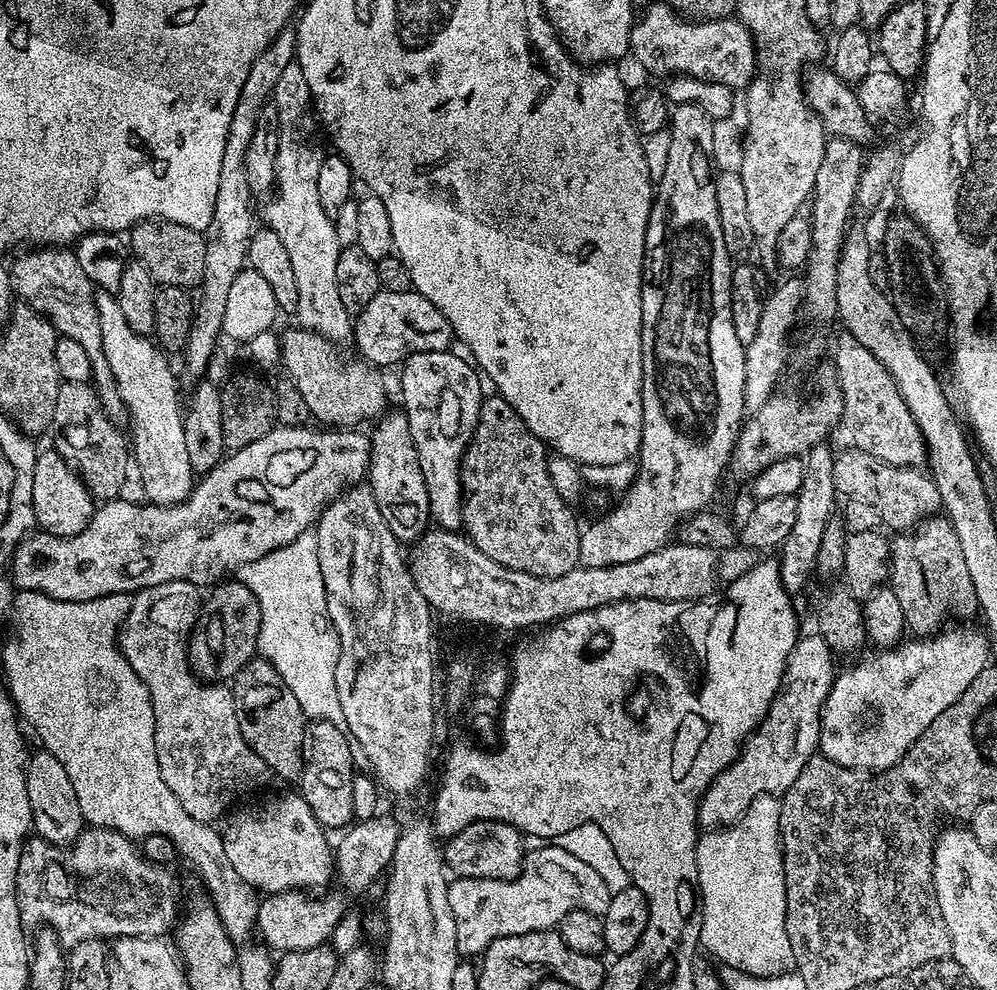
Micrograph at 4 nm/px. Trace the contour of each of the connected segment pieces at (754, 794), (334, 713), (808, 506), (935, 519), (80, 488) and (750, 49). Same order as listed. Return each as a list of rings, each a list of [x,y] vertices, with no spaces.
[[[814,632],[812,636],[804,635],[797,641],[794,650],[788,656],[786,670],[783,674],[781,689],[764,715],[759,728],[745,740],[739,757],[723,771],[708,787],[700,800],[698,822],[706,828],[720,828],[739,820],[741,814],[760,796],[781,795],[794,784],[794,779],[802,772],[802,766],[817,753],[820,745],[821,716],[824,704],[828,700],[836,677],[834,670],[834,653],[823,636]]]
[[[315,531],[303,532],[294,542],[242,566],[238,578],[258,598],[258,610],[262,610],[259,655],[278,670],[290,694],[298,698],[305,717],[343,725],[342,702],[338,700],[336,685],[340,643],[328,621],[326,586],[322,582],[322,566],[318,566]]]
[[[824,442],[815,444],[806,454],[806,459],[803,461],[805,464],[802,464],[800,491],[795,495],[798,502],[798,515],[794,518],[794,526],[778,552],[780,577],[784,589],[790,594],[802,591],[804,583],[808,580],[808,574],[810,578],[810,573],[816,567],[818,548],[822,545],[826,524],[838,508],[838,504],[836,506],[838,493],[834,482],[834,452],[826,445],[827,443]]]
[[[941,515],[929,516],[927,520],[920,521],[915,528],[902,532],[891,537],[891,560],[889,562],[888,580],[890,587],[894,590],[894,594],[898,594],[898,606],[902,606],[902,614],[904,615],[904,623],[909,633],[915,634],[920,638],[928,638],[933,634],[941,631],[945,627],[947,616],[972,616],[977,615],[980,603],[976,597],[974,590],[974,582],[970,578],[970,569],[966,567],[966,558],[962,555],[962,545],[958,542],[958,534],[954,534],[954,526],[946,518]]]
[[[54,450],[41,451],[34,462],[34,498],[32,509],[36,528],[52,536],[77,536],[92,521],[94,501],[80,475],[68,465],[66,458]]]
[[[668,2],[652,4],[641,16],[639,13],[632,26],[628,47],[631,59],[636,59],[646,71],[664,77],[669,74],[680,78],[693,76],[696,80],[712,82],[714,86],[744,88],[756,73],[756,47],[752,44],[752,33],[739,19],[690,20],[673,12]]]

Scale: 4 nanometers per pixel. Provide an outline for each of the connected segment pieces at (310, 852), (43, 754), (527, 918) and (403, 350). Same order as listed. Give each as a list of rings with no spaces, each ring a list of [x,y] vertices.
[[[272,796],[261,804],[248,804],[245,808],[236,806],[223,817],[218,831],[222,838],[222,846],[226,846],[226,855],[230,858],[230,866],[238,870],[238,874],[257,893],[271,894],[274,892],[295,892],[297,890],[316,890],[324,888],[328,879],[334,876],[334,848],[328,845],[329,833],[323,824],[319,824],[306,806],[304,797]]]
[[[43,750],[33,751],[28,757],[26,770],[26,798],[30,798],[30,814],[35,835],[46,842],[67,846],[79,838],[86,827],[82,806],[78,806],[78,794],[70,783],[70,774],[54,758],[54,754]]]
[[[552,842],[549,843],[547,846],[540,846],[540,847],[544,848],[536,848],[533,850],[533,852],[531,849],[531,851],[529,851],[527,855],[525,855],[524,865],[520,867],[520,873],[518,873],[518,875],[516,875],[515,878],[513,878],[513,880],[487,880],[486,878],[466,878],[465,876],[461,876],[459,878],[453,879],[451,883],[449,883],[448,898],[450,900],[450,910],[454,914],[454,926],[456,927],[456,951],[457,953],[459,953],[461,957],[464,958],[472,958],[468,956],[473,956],[473,958],[479,957],[482,953],[484,953],[485,950],[487,950],[492,940],[497,940],[498,938],[502,938],[503,936],[514,936],[516,934],[530,934],[531,932],[540,932],[541,930],[545,930],[544,928],[555,929],[557,925],[559,925],[560,920],[562,918],[566,918],[566,914],[570,914],[571,912],[573,912],[574,910],[578,910],[579,908],[581,908],[583,912],[592,912],[594,913],[595,916],[603,917],[605,910],[607,910],[607,908],[610,906],[610,902],[612,901],[612,893],[613,893],[606,886],[606,882],[602,882],[602,878],[599,877],[599,875],[595,873],[595,871],[591,869],[590,866],[586,866],[586,862],[582,862],[578,858],[574,858],[574,854],[566,854],[566,850],[562,850],[559,846],[559,843]]]
[[[381,290],[374,298],[370,298],[370,306],[366,306],[354,320],[354,345],[361,357],[367,360],[373,366],[385,366],[384,364],[396,364],[408,359],[415,352],[446,352],[453,347],[454,333],[450,322],[446,322],[446,318],[442,314],[442,310],[438,310],[438,306],[434,306],[434,302],[430,302],[426,298],[422,298],[422,294],[418,294],[415,290],[410,292],[386,292]]]

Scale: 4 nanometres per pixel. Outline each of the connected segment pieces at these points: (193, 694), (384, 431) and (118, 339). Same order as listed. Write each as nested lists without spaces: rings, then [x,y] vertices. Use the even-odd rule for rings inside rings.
[[[171,580],[135,593],[130,614],[120,627],[118,643],[126,662],[150,692],[162,782],[170,786],[170,794],[182,802],[182,810],[190,818],[212,824],[239,801],[239,796],[269,779],[270,773],[266,762],[242,738],[231,687],[201,682],[188,664],[188,638],[202,607],[200,592],[190,582]]]
[[[385,411],[375,421],[376,429],[370,432],[370,467],[367,479],[372,480],[370,490],[378,502],[378,510],[382,510],[382,518],[386,518],[386,526],[399,540],[401,545],[411,546],[424,535],[429,523],[428,495],[426,482],[418,462],[416,443],[408,429],[408,417],[403,411]]]
[[[97,295],[96,305],[102,326],[104,353],[130,420],[132,416],[134,464],[140,467],[143,499],[154,504],[181,504],[192,492],[194,473],[190,466],[190,454],[186,454],[180,392],[176,389],[176,376],[168,365],[169,357],[149,337],[140,336],[130,328],[130,322],[126,322],[126,314],[122,314],[120,301],[115,295]]]

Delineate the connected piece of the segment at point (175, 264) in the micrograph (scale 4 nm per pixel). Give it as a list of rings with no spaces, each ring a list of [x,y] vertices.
[[[153,218],[141,220],[133,224],[130,229],[130,252],[139,263],[150,270],[157,285],[169,288],[178,286],[189,290],[199,289],[204,281],[206,270],[206,246],[208,245],[205,233],[196,232],[190,226],[182,226],[178,222],[170,222]]]

